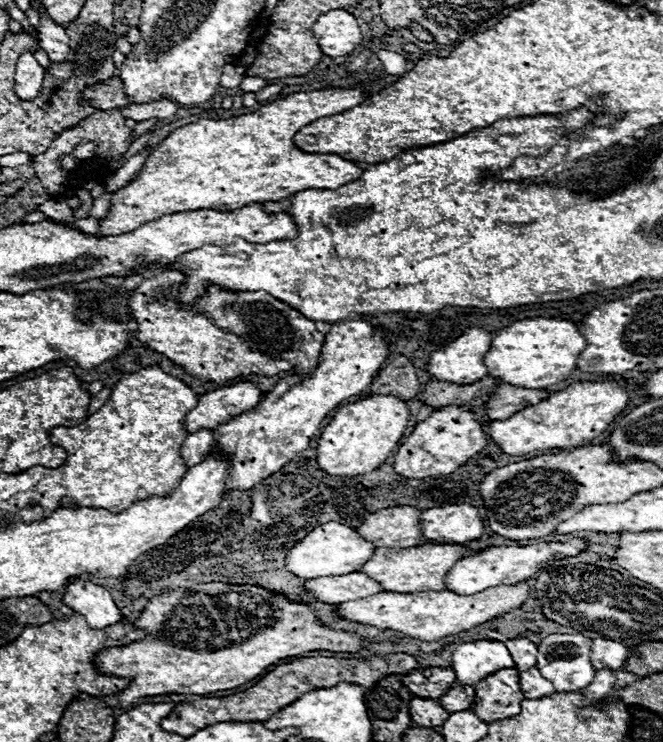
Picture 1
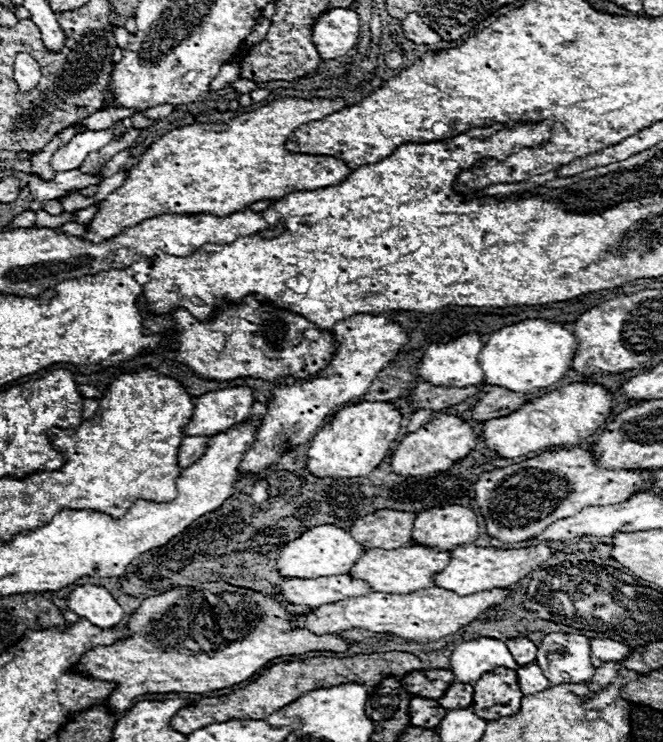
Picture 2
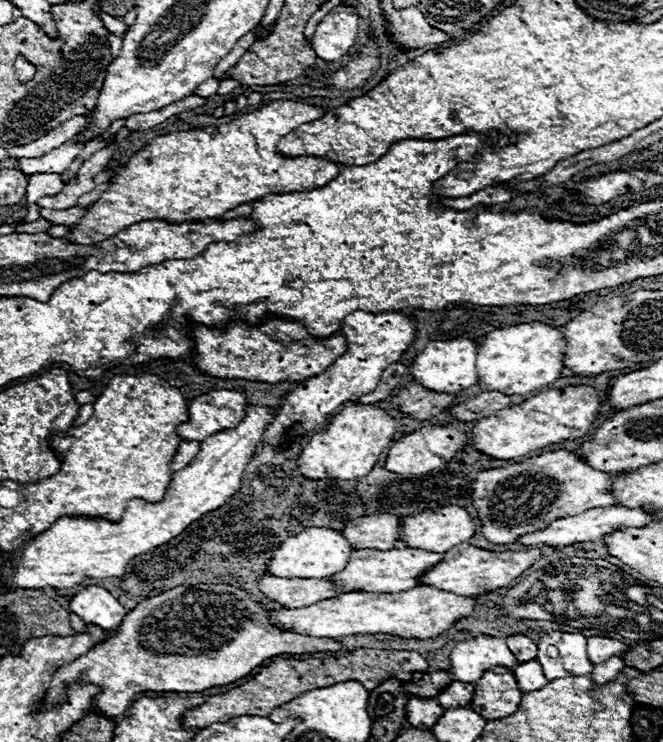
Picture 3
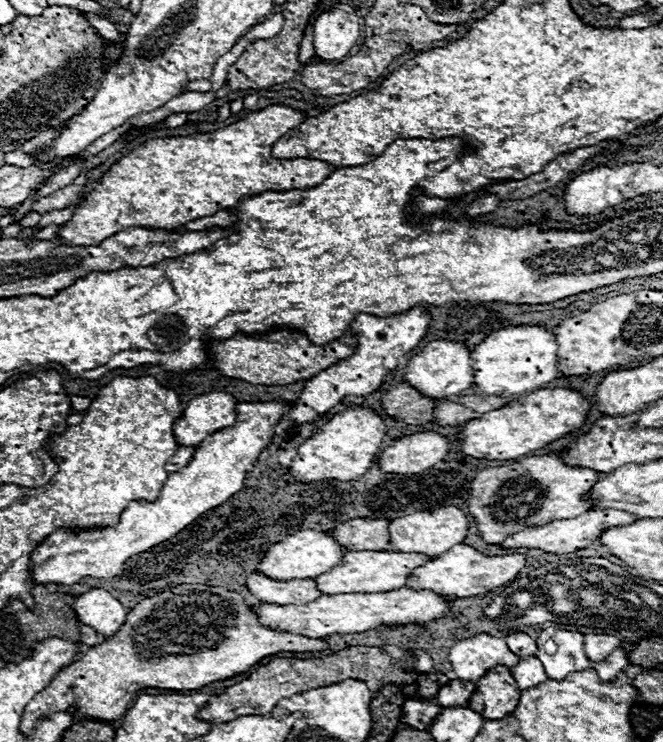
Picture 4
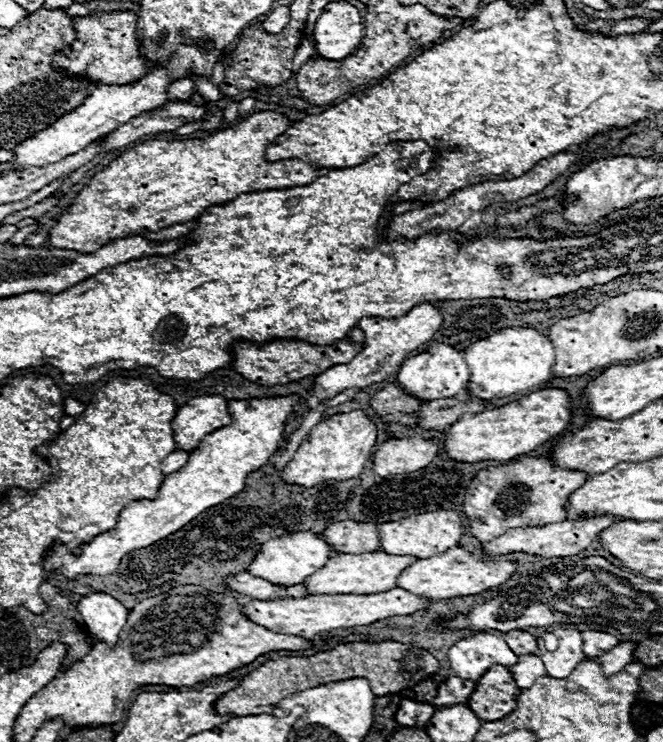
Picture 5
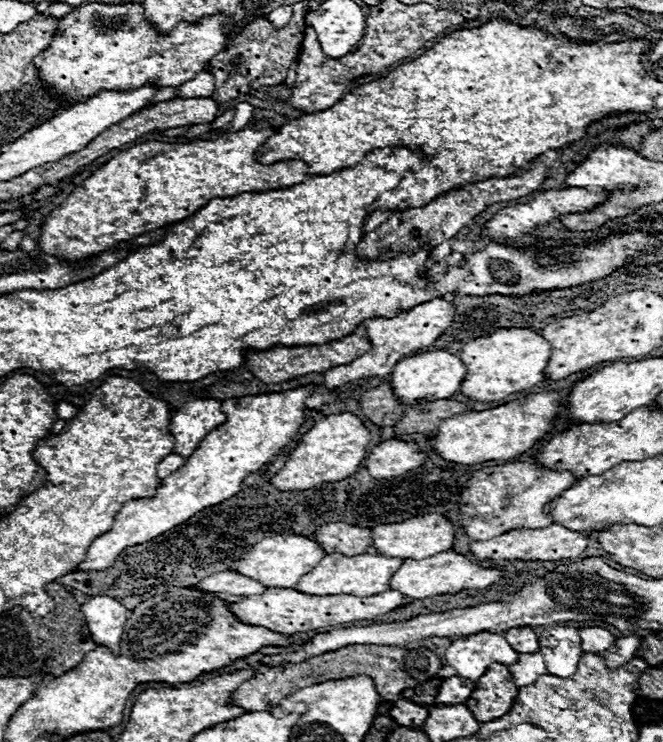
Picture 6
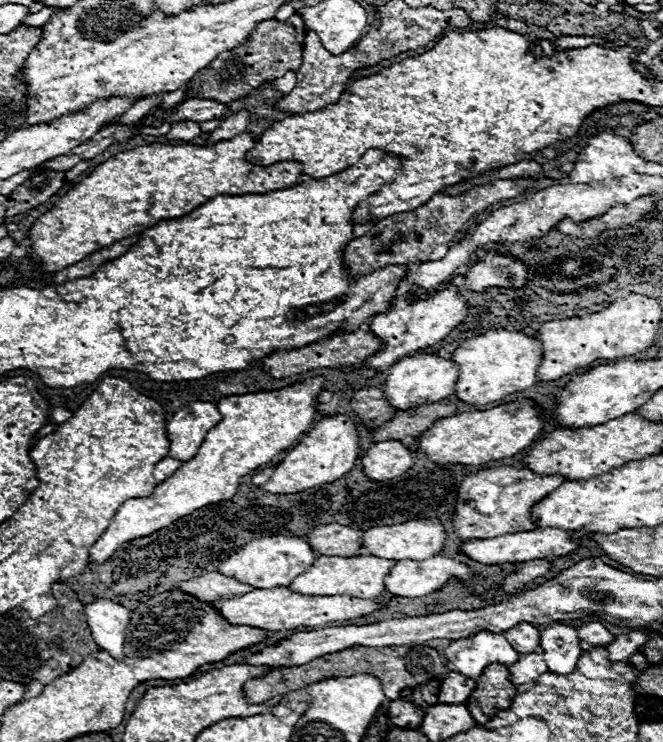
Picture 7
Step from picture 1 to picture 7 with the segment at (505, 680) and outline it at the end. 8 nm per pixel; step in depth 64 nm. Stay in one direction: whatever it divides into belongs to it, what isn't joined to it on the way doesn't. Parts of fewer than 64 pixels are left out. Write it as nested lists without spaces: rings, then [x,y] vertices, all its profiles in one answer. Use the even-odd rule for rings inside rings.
[[[490,664],[484,668],[480,680],[476,680],[476,688],[466,700],[466,708],[476,724],[486,724],[500,710],[506,710],[512,704],[514,694],[516,686],[510,682],[508,668],[504,664]]]

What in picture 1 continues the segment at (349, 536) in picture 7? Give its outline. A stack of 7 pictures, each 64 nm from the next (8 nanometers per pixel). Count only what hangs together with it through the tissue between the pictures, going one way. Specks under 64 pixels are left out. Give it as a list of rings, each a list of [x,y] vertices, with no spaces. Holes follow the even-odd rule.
[[[384,508],[368,516],[356,532],[382,548],[410,548],[424,544],[420,536],[420,510],[418,508]]]

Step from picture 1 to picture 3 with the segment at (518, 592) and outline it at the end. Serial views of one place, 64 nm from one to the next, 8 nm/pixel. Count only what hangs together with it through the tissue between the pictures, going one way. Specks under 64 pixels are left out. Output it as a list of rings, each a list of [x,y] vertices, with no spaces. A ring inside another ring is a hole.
[[[418,586],[398,594],[378,592],[348,592],[336,598],[320,600],[304,608],[280,608],[270,612],[270,622],[290,632],[314,638],[342,638],[350,634],[396,634],[404,638],[434,638],[444,632],[458,618],[470,616],[474,610],[474,596],[464,598],[432,586]]]

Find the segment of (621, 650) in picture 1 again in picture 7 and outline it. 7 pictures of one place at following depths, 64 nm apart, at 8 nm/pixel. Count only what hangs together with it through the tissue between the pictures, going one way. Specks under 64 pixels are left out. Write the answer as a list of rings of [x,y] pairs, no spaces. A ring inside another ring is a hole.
[[[586,622],[584,626],[580,626],[578,638],[580,638],[582,650],[592,650],[596,646],[608,646],[614,640],[614,636],[600,622]]]

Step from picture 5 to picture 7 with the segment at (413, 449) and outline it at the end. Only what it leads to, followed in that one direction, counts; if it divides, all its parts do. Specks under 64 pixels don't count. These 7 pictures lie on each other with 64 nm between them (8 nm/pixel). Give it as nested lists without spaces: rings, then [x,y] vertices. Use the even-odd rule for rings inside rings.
[[[398,440],[372,444],[360,462],[368,480],[392,480],[414,466],[410,450]]]

